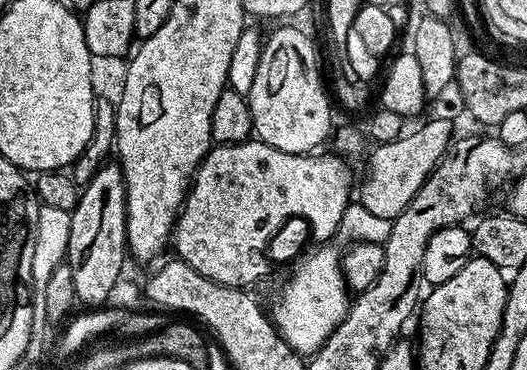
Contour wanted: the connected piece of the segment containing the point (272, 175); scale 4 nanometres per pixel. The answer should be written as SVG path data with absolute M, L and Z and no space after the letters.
M257 140L233 142L227 146L211 145L210 151L202 157L192 185L186 192L186 201L178 211L172 231L173 253L208 280L226 286L250 288L253 282L265 276L266 270L262 265L268 262L269 240L290 217L304 217L310 222L311 231L322 230L324 237L335 237L344 212L351 205L350 189L355 189L356 180L354 182L354 174L346 163L349 161L343 155L322 153L280 152L280 148L272 148Z

